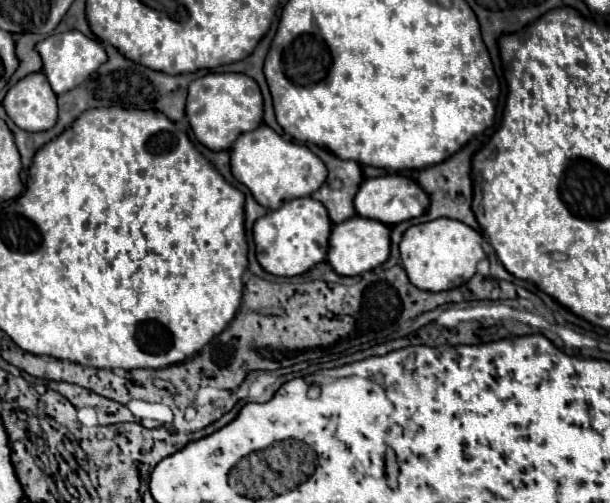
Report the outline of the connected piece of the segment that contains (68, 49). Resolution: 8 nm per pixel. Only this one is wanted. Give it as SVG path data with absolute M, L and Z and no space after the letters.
M69 30L69 32L47 36L35 46L35 50L41 54L43 74L47 76L55 94L63 94L65 90L71 90L73 86L79 86L81 82L85 82L85 78L89 78L89 74L93 74L93 70L97 70L97 66L101 66L107 58L103 46L87 38L79 30Z

